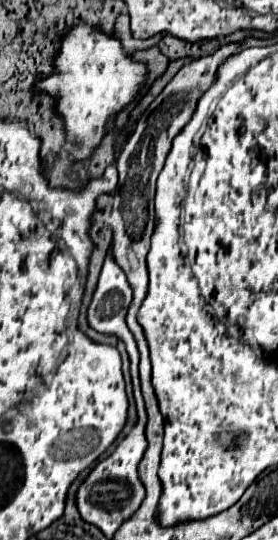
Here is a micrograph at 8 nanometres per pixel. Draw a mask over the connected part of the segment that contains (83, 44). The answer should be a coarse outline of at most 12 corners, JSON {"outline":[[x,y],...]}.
{"outline":[[78,25],[54,75],[64,149],[86,159],[136,97],[146,65],[116,37]]}

